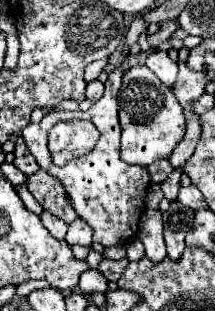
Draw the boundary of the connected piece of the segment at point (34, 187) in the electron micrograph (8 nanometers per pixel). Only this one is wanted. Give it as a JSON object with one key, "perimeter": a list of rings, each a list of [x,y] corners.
{"perimeter":[[[39,170],[27,178],[27,188],[35,196],[35,200],[57,218],[65,220],[67,224],[77,218],[75,210],[71,208],[71,200],[67,200],[67,194],[63,192],[63,186],[59,180],[55,180],[51,174]]]}

